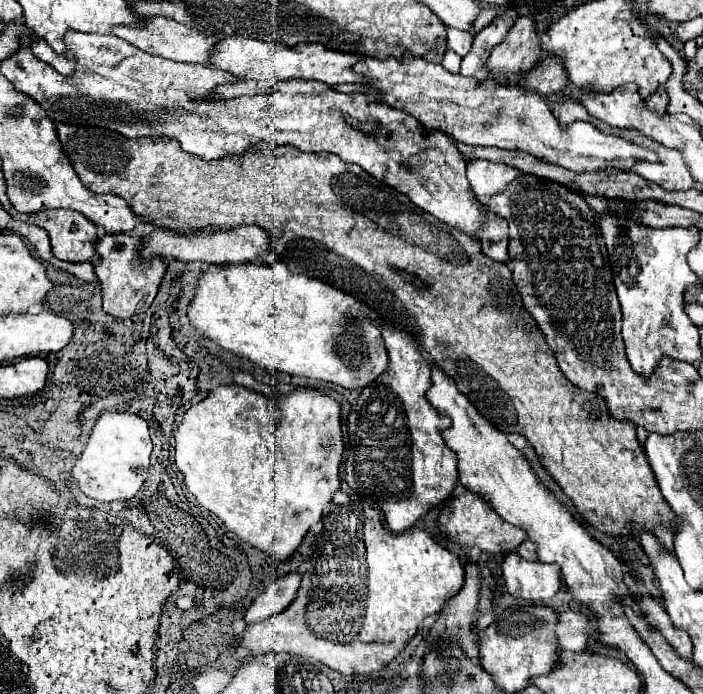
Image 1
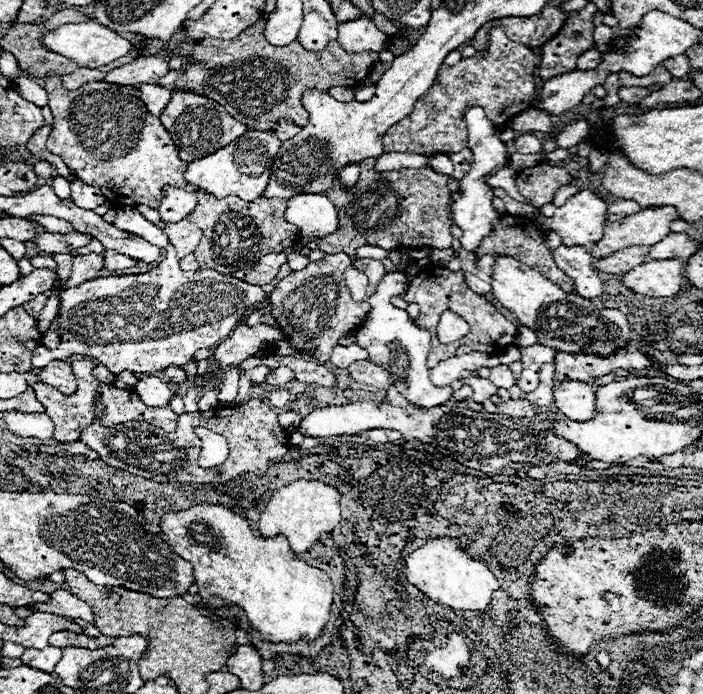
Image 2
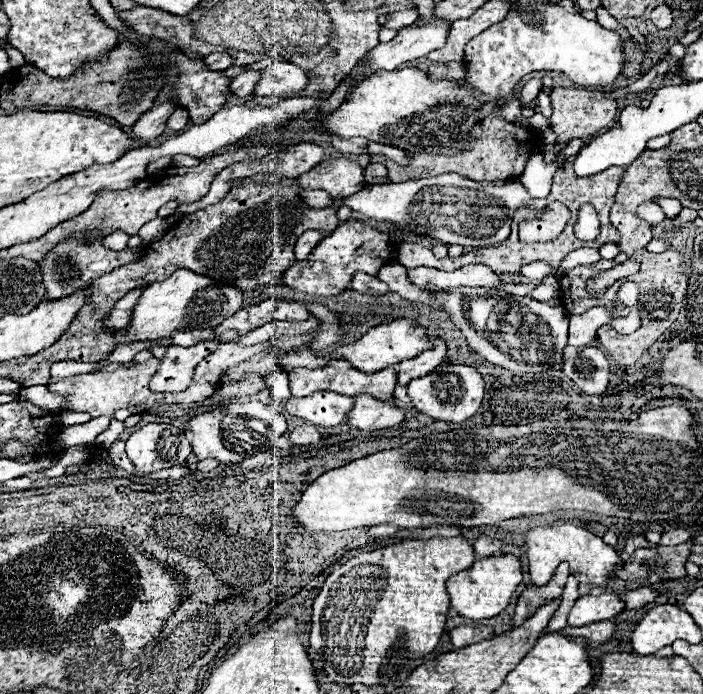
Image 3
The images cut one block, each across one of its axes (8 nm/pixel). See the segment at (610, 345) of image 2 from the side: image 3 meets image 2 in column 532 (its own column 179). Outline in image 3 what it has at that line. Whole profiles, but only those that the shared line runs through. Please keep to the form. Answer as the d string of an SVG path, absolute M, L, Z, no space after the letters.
M176 270L168 280L154 282L144 288L142 296L136 302L132 320L126 328L130 342L152 342L150 352L160 358L170 344L170 336L176 330L202 330L216 328L228 314L234 314L242 306L242 292L232 286L214 286L210 278L202 278L190 270Z

